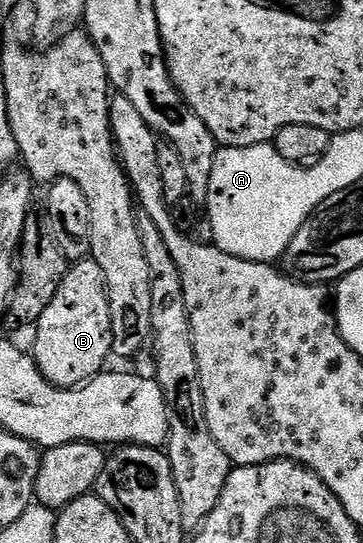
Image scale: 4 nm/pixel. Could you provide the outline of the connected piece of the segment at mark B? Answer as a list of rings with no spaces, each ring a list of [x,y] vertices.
[[[92,256],[70,265],[67,276],[63,276],[63,284],[59,284],[59,292],[55,292],[55,300],[51,300],[43,316],[39,316],[35,330],[37,335],[33,338],[31,353],[39,372],[51,385],[62,388],[84,386],[89,379],[106,369],[105,361],[110,361],[113,352],[111,308],[105,291],[103,268],[99,268],[99,264]]]

